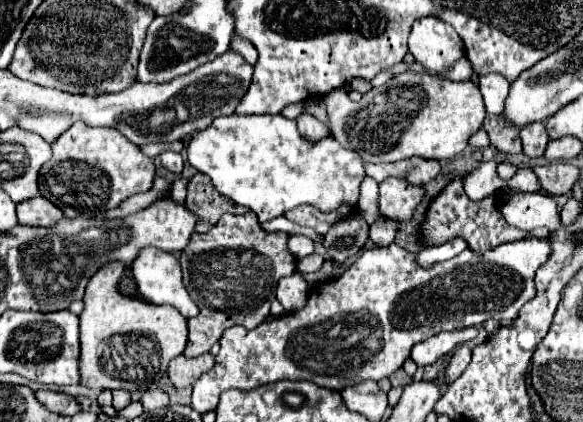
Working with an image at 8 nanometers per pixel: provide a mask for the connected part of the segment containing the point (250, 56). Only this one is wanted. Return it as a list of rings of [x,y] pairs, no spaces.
[[[232,38],[232,44],[230,44],[230,48],[232,50],[236,50],[248,64],[256,64],[256,58],[258,58],[258,52],[256,52],[256,48],[248,42],[248,40],[244,40],[244,38]]]

